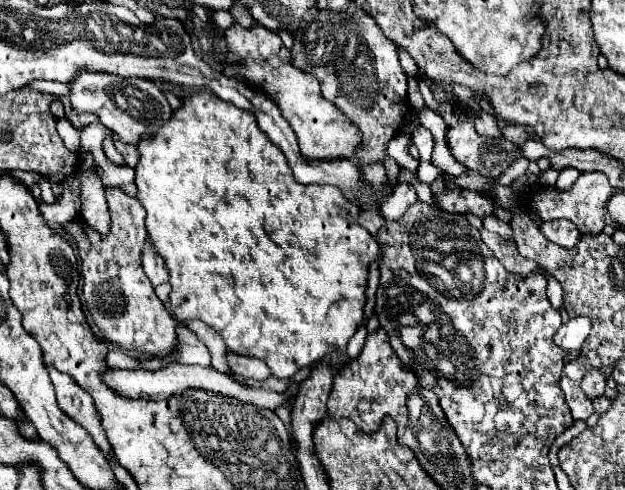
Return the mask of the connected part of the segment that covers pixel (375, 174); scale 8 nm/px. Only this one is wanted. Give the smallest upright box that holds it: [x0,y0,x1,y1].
[223,24,393,206]

